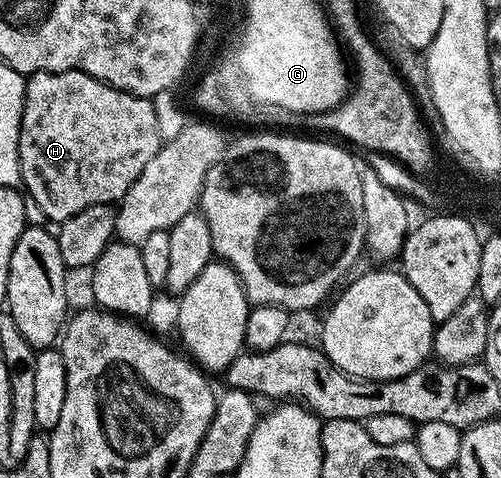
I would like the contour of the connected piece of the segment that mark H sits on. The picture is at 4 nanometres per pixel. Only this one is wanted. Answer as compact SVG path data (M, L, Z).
M67 69L61 73L33 73L24 83L24 106L22 107L22 123L18 135L18 155L20 156L20 180L23 192L27 200L32 201L49 217L53 223L59 223L70 219L70 215L78 215L78 211L86 211L91 205L112 205L124 197L131 185L145 170L146 163L153 159L159 151L162 142L158 131L158 115L154 115L154 107L151 100L139 97L133 93L127 93L105 81L94 79L89 73L83 73L77 69Z

